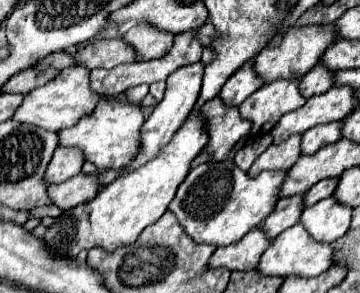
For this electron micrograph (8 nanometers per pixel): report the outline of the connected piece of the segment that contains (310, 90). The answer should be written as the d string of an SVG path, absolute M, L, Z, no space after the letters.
M317 63L303 79L301 79L301 93L305 97L313 97L317 93L325 93L333 87L333 71L323 63Z

